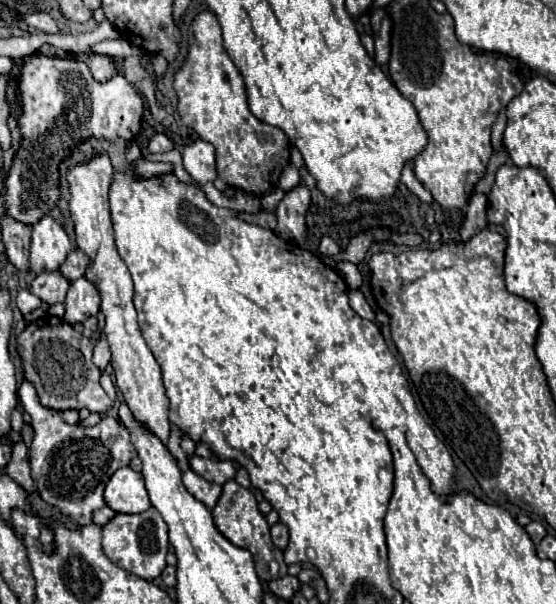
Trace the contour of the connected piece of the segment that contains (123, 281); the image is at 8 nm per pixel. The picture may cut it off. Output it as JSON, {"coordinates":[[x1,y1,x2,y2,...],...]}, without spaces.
{"coordinates":[[106,154,90,160,84,166,76,166,68,172,68,182,70,182,70,214,74,220,74,230,76,230,76,242,82,252,90,258,90,266,86,272,86,278,94,282,100,290,100,310,106,316,106,326,104,334,108,338,110,350,112,350,112,366,114,366,114,376,118,388,124,392,124,400,134,412,136,420,142,420,142,426,148,432,154,432,162,444,168,444,170,436,170,422,168,422,168,400,164,394,162,386,162,374,158,368,158,362,154,360,152,352,148,350,138,322,136,322,136,308,132,302,134,296,134,286,130,272,116,252,114,244,114,230,112,230,112,220,110,220,110,204,108,204,108,190,112,182,112,164]]}

